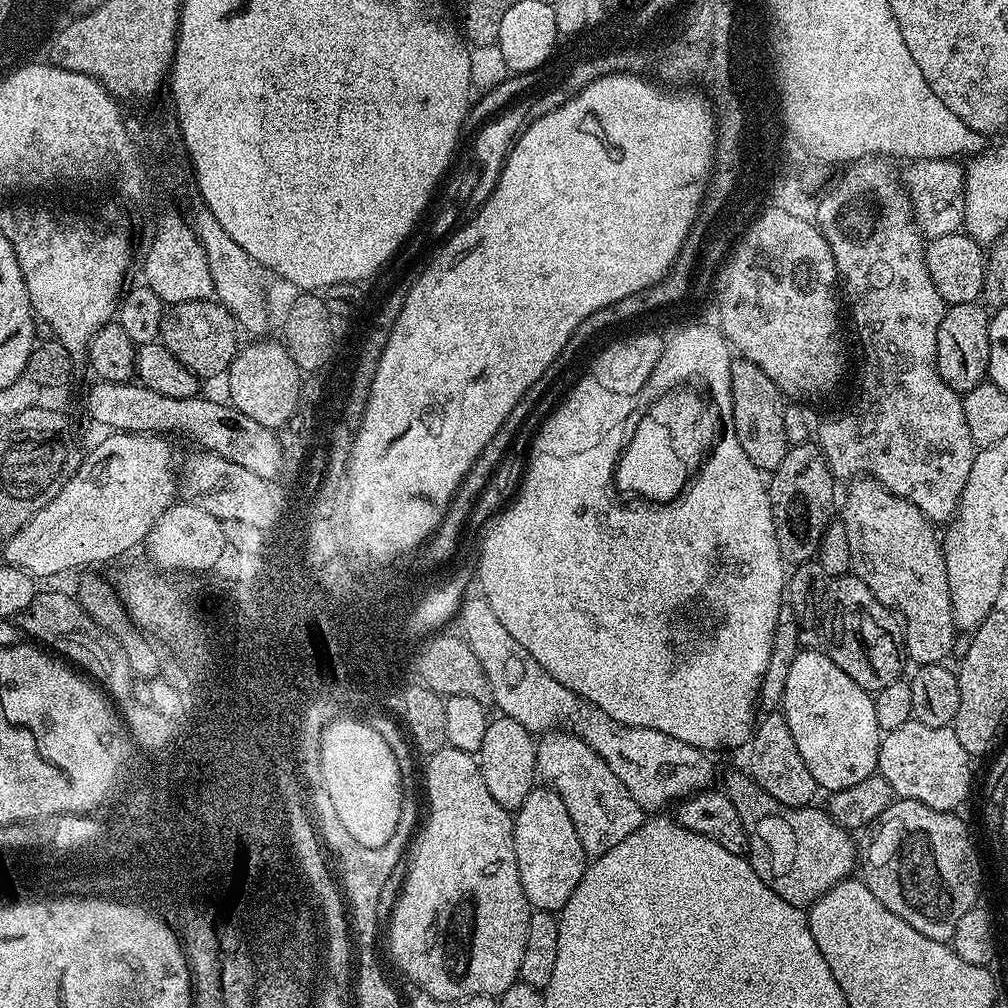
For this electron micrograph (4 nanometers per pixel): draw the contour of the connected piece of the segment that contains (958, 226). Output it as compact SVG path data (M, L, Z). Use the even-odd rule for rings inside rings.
M955 159L913 160L902 168L902 183L912 199L912 214L925 237L954 234L964 228L964 174Z

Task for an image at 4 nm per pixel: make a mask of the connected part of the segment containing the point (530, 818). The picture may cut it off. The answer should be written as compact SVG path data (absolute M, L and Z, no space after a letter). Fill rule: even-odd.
M537 786L522 802L520 808L515 809L514 850L518 858L518 874L522 878L522 890L526 894L533 909L542 912L559 913L566 906L566 902L584 877L586 867L586 853L582 842L578 839L578 830L574 830L574 821L570 818L570 810L566 810L566 802L547 786Z

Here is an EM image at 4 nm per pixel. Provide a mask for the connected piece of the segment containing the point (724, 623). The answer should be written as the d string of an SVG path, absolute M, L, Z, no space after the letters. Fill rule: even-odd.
M590 374L585 375L585 380L578 381L569 390L568 400L562 401L549 414L540 432L548 436L552 444L544 444L529 454L528 469L520 484L520 497L493 522L492 529L480 544L479 591L498 620L510 630L510 638L514 638L538 666L545 668L574 695L601 708L610 718L626 726L662 730L662 734L670 734L670 738L678 738L678 742L686 742L709 754L717 754L723 748L743 749L752 739L758 723L760 683L770 662L774 626L786 600L786 561L780 555L765 473L746 458L746 450L742 450L736 432L728 432L724 444L716 448L712 464L704 468L700 484L696 484L680 504L672 504L672 508L640 508L640 512L624 512L624 508L612 504L612 488L608 488L608 464L612 464L612 456L616 456L616 448L620 448L620 440L624 440L624 432L620 432L616 424L620 424L624 416L628 416L624 396L606 390L602 382Z

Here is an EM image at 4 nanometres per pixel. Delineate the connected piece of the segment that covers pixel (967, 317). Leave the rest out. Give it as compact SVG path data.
M979 303L953 304L942 318L942 326L938 326L938 354L936 365L938 374L946 382L946 386L961 394L974 390L974 386L985 383L988 375L988 359L990 358L990 334L988 333L989 313Z

